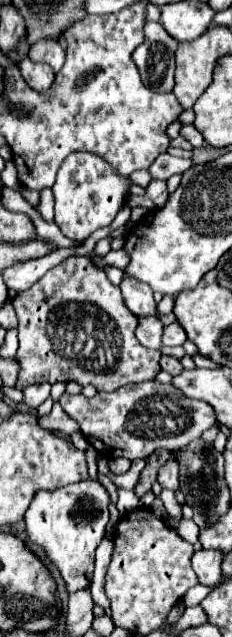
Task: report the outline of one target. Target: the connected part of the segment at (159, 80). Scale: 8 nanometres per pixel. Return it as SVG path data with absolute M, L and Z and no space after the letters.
M146 22L144 32L144 42L132 54L142 82L154 92L172 92L174 52L178 42L162 28L160 22Z

